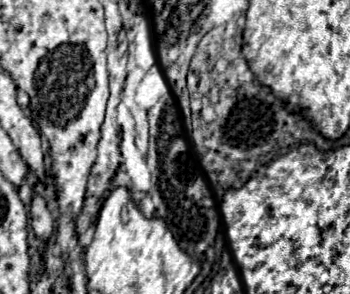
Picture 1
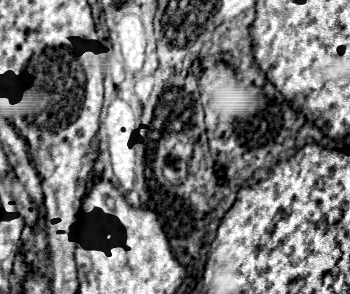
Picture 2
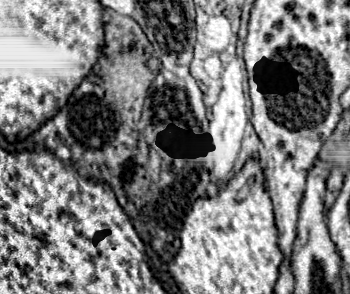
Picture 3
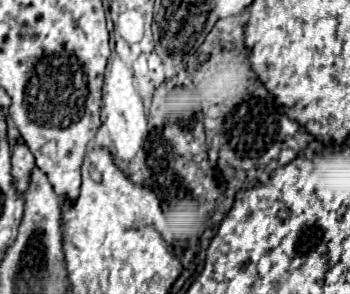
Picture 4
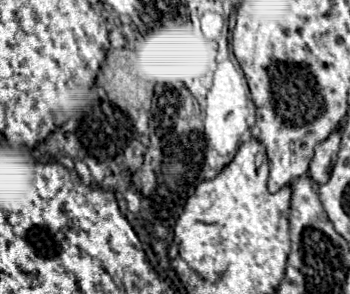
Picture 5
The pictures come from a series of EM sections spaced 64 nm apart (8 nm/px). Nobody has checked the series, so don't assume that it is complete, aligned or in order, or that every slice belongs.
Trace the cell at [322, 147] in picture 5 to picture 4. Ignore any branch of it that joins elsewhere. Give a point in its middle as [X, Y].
[22, 161]

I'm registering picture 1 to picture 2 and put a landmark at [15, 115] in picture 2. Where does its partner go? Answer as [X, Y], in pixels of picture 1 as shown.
[30, 110]

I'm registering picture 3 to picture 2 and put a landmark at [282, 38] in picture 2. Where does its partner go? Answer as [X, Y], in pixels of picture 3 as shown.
[67, 38]

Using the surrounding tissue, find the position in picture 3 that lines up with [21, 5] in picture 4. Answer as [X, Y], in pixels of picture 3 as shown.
[331, 2]

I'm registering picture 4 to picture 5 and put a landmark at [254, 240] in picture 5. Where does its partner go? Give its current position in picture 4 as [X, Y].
[95, 245]

